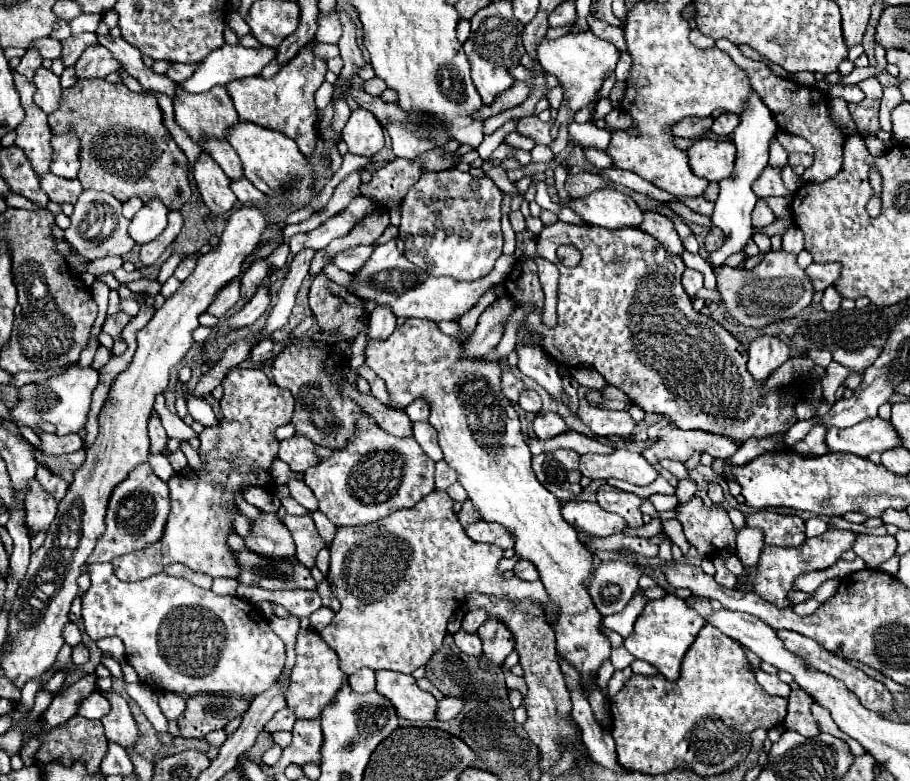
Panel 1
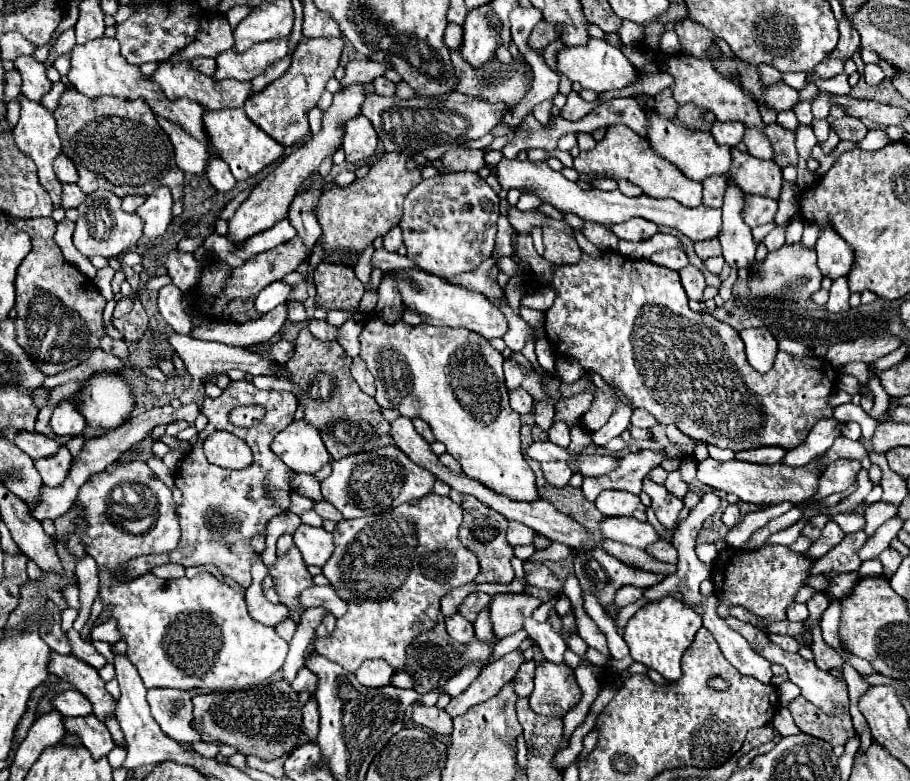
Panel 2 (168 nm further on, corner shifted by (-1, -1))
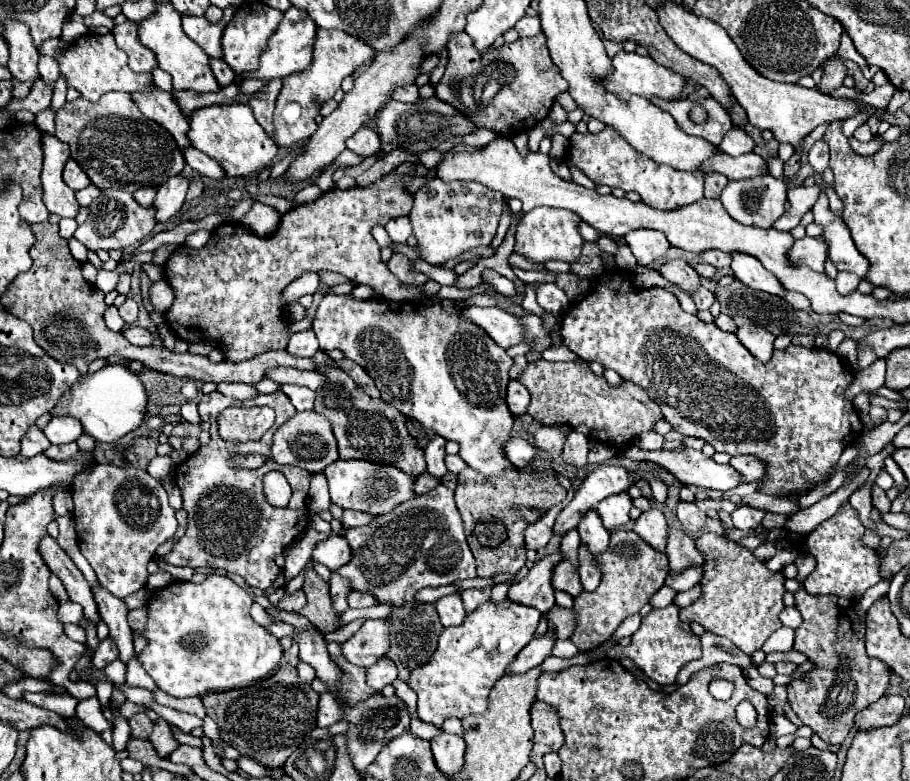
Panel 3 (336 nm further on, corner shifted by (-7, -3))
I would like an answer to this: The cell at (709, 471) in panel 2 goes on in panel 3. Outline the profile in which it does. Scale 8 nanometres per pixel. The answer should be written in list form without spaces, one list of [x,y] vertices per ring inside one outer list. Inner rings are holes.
[[[627,446],[623,450],[623,454],[627,458],[633,458],[633,460],[651,460],[651,462],[657,462],[659,466],[667,468],[671,474],[675,474],[681,484],[685,486],[699,486],[699,488],[711,488],[711,490],[719,490],[719,492],[727,492],[727,490],[733,490],[735,486],[743,484],[743,476],[731,466],[731,464],[717,464],[713,462],[713,458],[705,458],[701,452],[697,450],[689,450],[689,448],[677,448],[677,450],[641,450],[637,446]]]

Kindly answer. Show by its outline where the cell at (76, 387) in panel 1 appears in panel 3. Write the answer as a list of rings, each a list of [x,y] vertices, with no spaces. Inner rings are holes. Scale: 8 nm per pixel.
[[[51,418],[43,432],[51,444],[67,444],[75,442],[83,434],[83,428],[75,418]]]

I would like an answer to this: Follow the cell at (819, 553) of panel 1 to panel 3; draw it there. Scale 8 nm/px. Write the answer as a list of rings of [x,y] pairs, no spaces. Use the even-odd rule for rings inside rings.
[[[705,532],[695,540],[695,544],[703,554],[707,554],[701,580],[703,594],[695,604],[681,610],[681,620],[699,622],[703,628],[729,638],[745,654],[753,654],[775,630],[783,626],[779,622],[779,614],[785,608],[785,574],[771,572],[765,560],[755,558],[751,550],[725,540],[719,534]]]

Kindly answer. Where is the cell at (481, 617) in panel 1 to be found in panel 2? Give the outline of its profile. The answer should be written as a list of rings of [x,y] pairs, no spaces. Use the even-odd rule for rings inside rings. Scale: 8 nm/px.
[[[473,592],[473,594],[469,594],[469,596],[463,600],[463,604],[459,606],[459,614],[465,616],[469,622],[475,622],[477,614],[479,614],[489,602],[491,602],[491,596],[489,596],[489,594],[485,594],[485,592]]]

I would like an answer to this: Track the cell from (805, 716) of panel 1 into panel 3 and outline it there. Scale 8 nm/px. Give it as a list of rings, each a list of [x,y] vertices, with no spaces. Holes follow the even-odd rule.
[[[805,588],[795,592],[795,608],[803,616],[803,624],[795,630],[795,650],[809,656],[815,670],[809,672],[811,684],[791,682],[789,702],[795,714],[821,740],[843,744],[853,728],[853,718],[871,702],[877,702],[889,684],[889,668],[875,658],[869,658],[863,644],[863,624],[855,616],[857,602],[839,596],[813,596]]]

